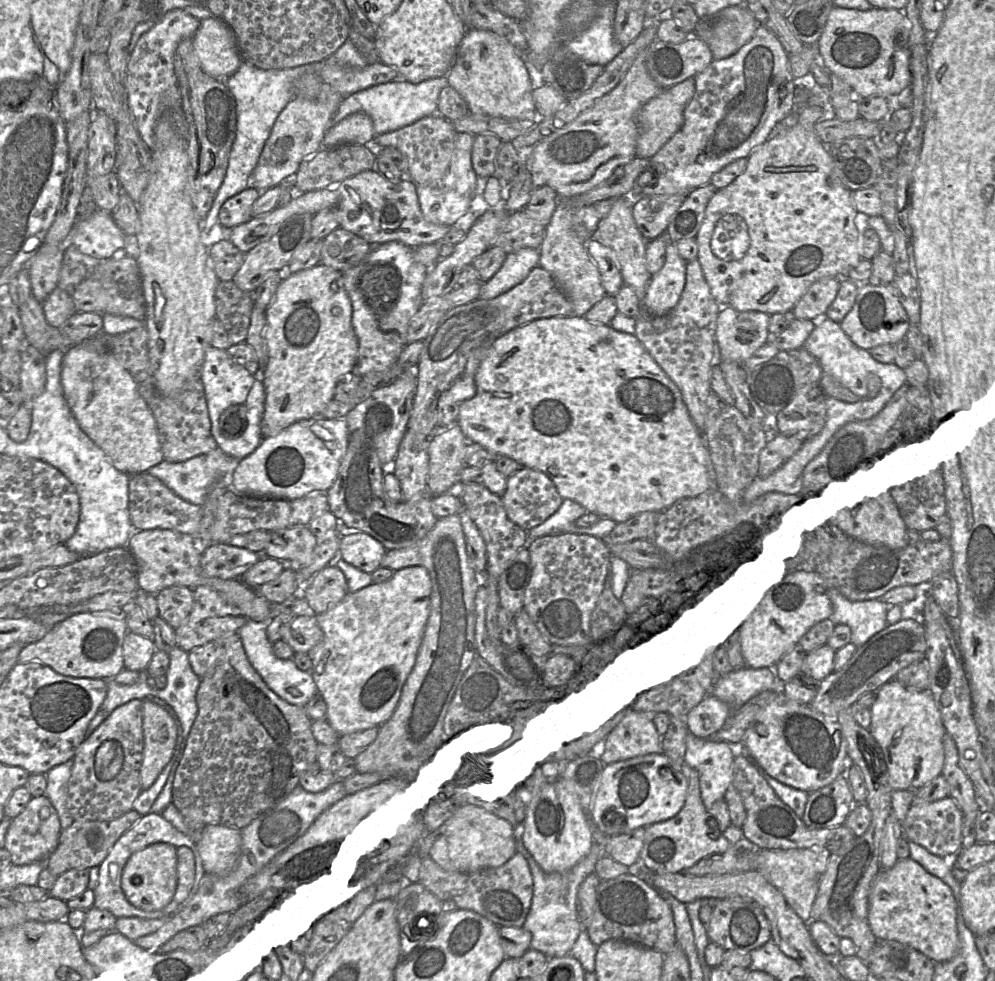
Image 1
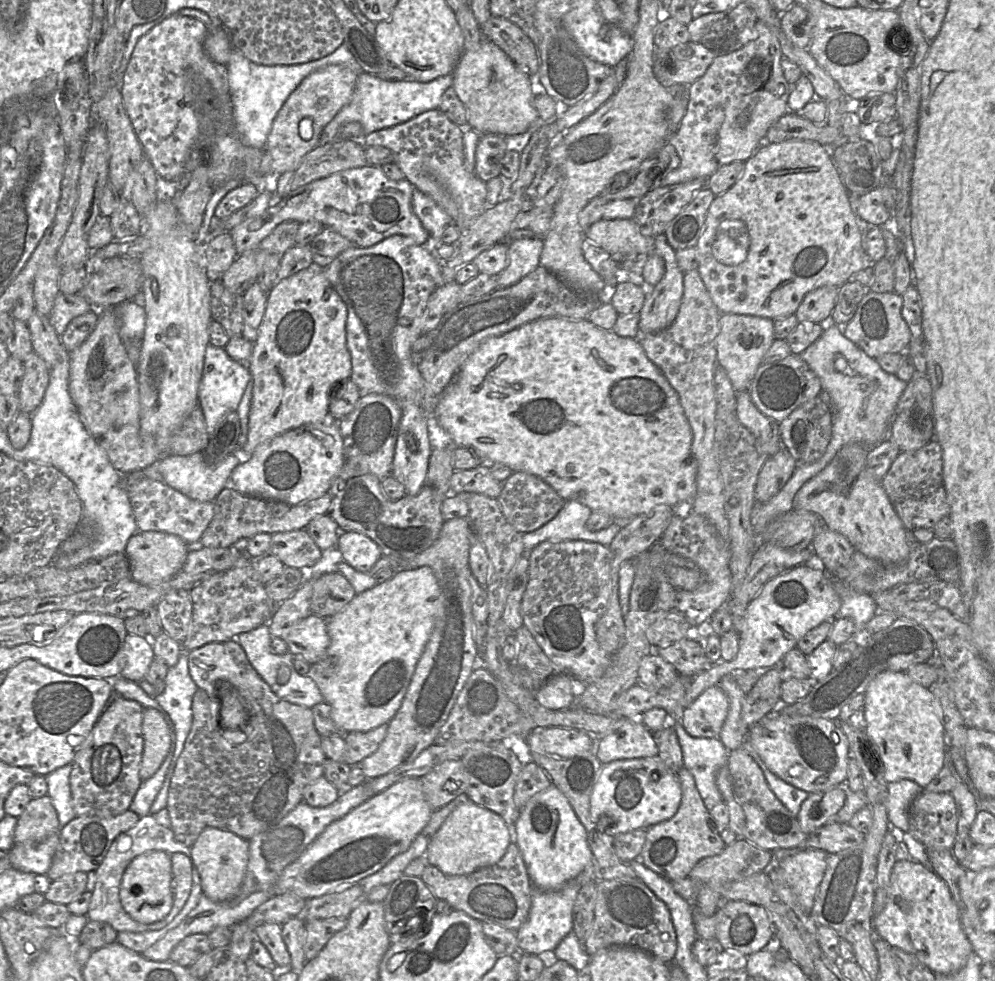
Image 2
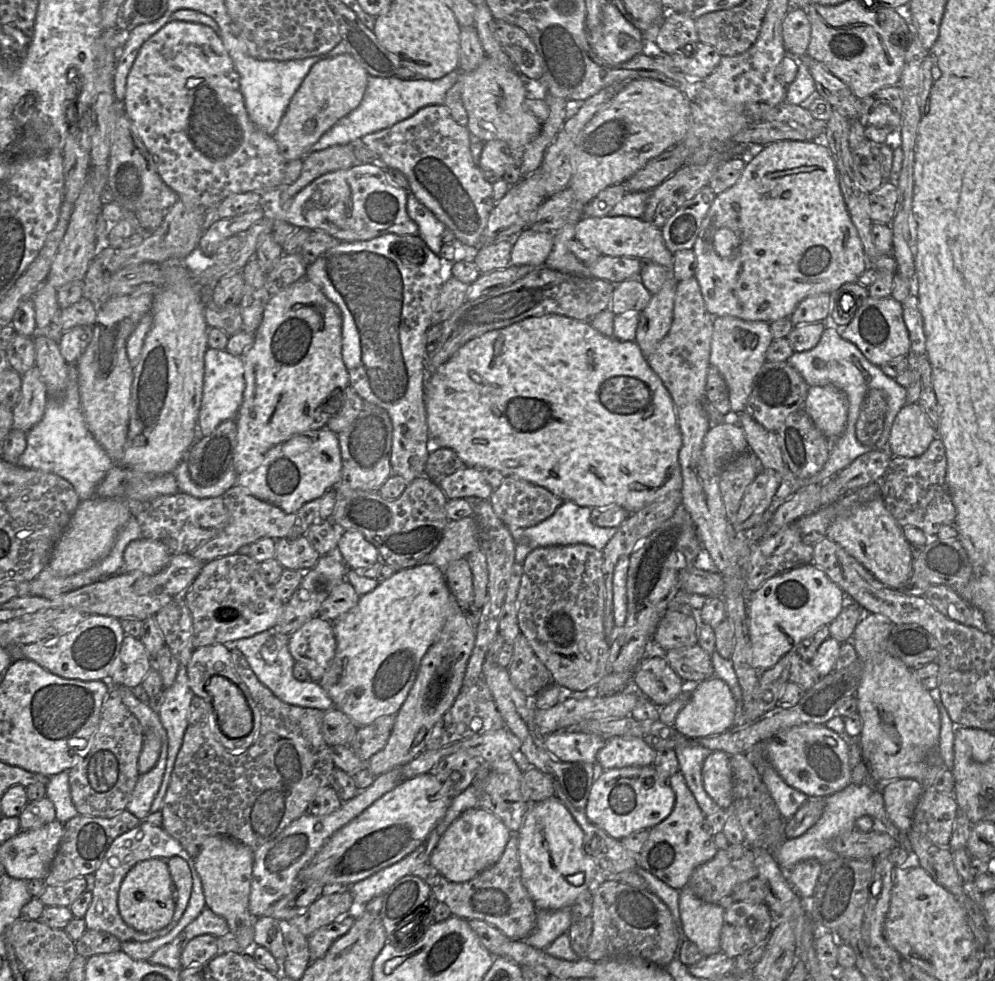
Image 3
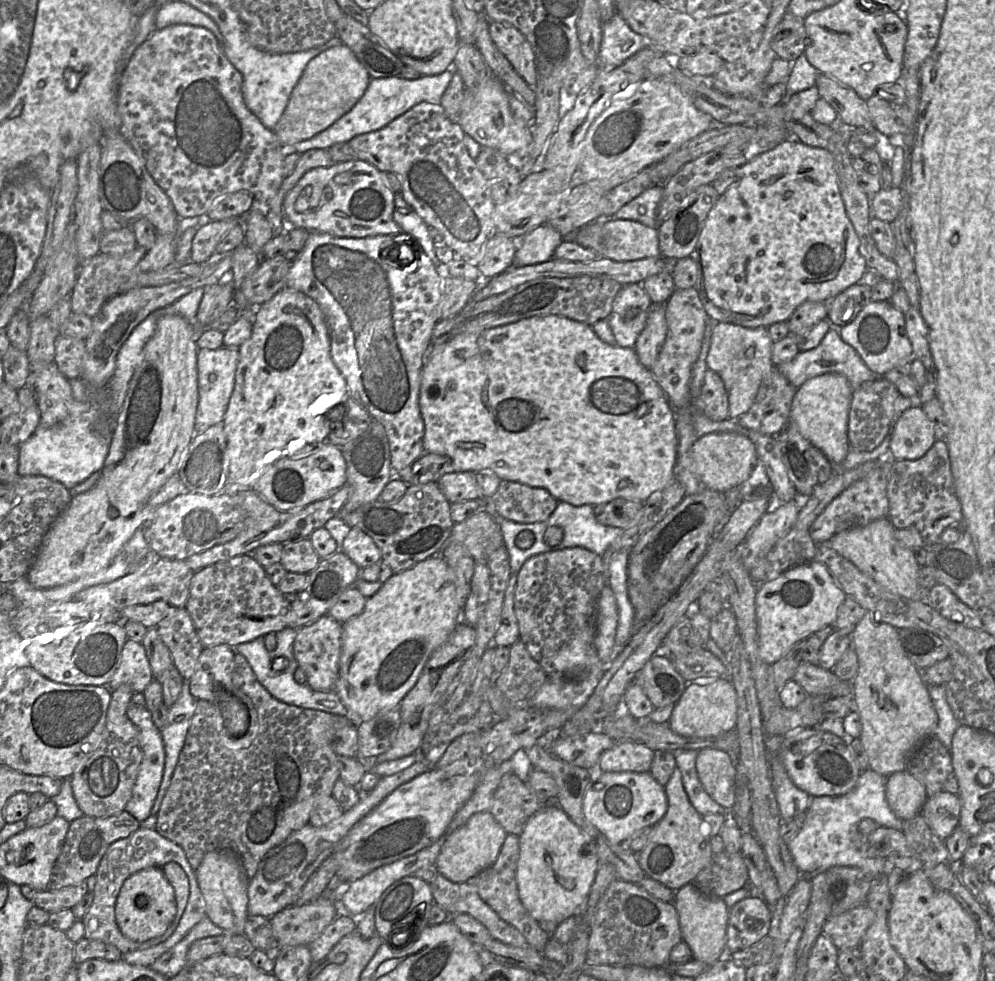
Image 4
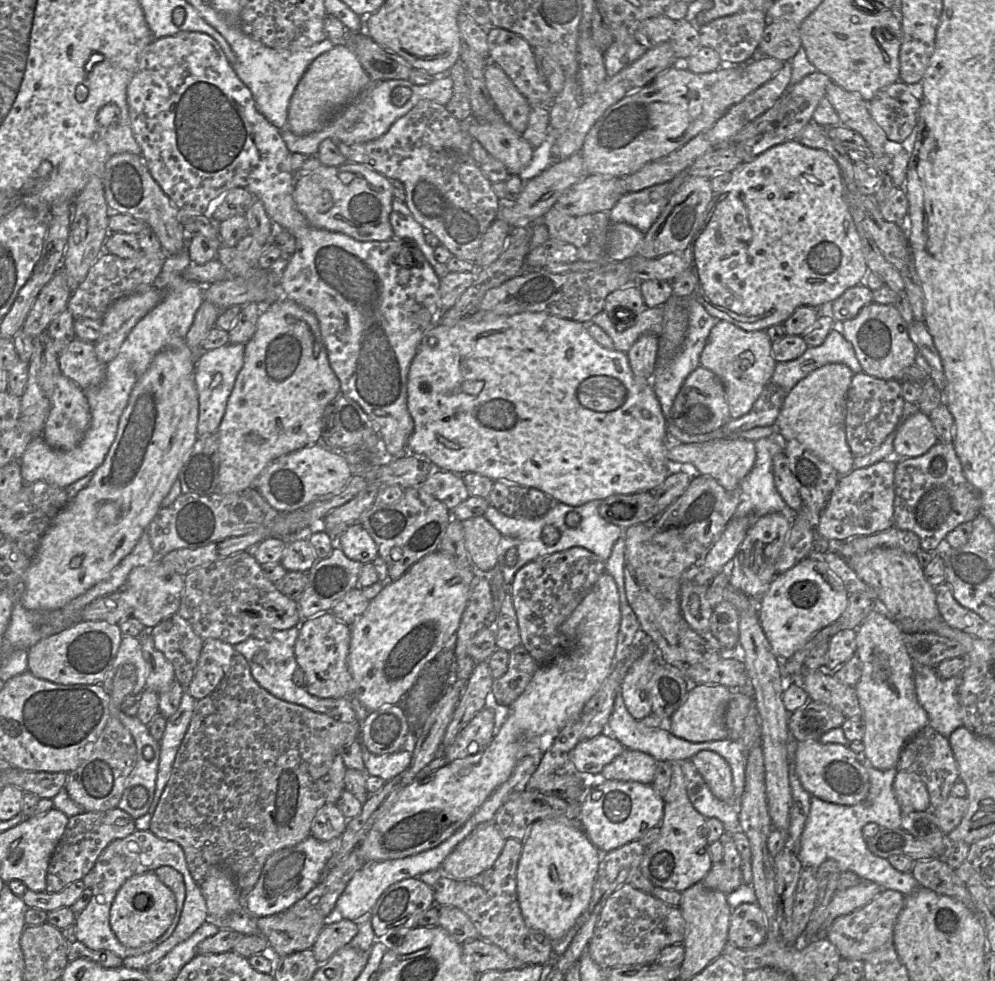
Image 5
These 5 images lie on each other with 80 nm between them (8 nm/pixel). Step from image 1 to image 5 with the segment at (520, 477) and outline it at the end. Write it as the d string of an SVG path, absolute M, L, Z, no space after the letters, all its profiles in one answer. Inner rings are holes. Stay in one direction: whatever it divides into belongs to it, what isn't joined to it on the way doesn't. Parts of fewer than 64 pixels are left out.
M506 481L494 482L488 500L502 514L523 518L543 517L555 503L541 490Z

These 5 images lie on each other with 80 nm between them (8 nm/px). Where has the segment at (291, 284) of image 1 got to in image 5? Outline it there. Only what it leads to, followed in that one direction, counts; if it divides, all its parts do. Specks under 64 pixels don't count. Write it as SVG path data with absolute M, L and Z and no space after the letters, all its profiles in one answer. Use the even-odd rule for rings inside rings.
M279 298L275 302L262 308L257 322L256 332L249 342L245 344L244 365L239 372L234 388L228 398L223 419L217 430L219 437L219 481L217 492L223 494L242 493L254 485L260 473L274 460L286 454L301 450L322 440L323 415L328 405L341 394L340 382L330 367L327 351L322 341L319 322L316 316L299 306L294 301Z

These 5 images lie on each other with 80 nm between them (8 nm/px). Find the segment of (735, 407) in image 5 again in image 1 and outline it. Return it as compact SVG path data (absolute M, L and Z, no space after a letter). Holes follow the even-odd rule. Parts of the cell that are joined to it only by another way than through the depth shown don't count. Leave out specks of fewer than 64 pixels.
M722 307L717 318L718 359L740 364L767 343L771 316L761 311Z

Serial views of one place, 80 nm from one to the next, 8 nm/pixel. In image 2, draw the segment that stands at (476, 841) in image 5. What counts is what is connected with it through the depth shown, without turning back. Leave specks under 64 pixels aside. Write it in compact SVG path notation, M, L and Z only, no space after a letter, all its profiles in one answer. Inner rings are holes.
M469 800L457 806L431 837L425 859L427 864L437 867L445 875L469 875L498 863L510 843L510 833L504 820Z

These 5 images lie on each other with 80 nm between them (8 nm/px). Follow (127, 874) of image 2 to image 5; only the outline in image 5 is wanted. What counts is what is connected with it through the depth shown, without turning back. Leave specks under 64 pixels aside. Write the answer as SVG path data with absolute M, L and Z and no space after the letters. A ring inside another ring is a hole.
M154 872L129 878L117 892L110 909L110 926L117 939L128 948L138 948L161 937L176 913L176 899Z

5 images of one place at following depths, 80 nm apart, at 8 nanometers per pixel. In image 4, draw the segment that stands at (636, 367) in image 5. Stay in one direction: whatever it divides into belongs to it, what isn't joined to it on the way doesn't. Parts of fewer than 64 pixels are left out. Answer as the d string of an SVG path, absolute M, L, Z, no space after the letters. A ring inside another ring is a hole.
M653 304L648 310L645 327L637 337L634 350L640 363L650 369L665 341L667 322L664 304Z

